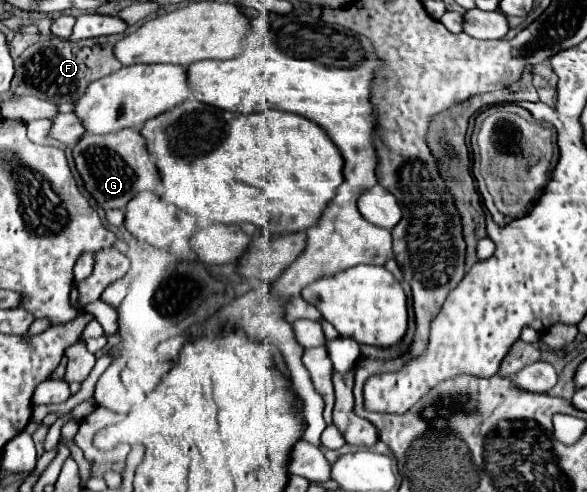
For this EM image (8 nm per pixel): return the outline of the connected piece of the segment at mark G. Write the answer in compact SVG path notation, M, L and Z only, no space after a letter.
M122 129L106 135L86 133L72 149L76 169L84 181L86 191L96 199L104 211L124 209L126 203L142 191L156 191L158 171L154 161L148 157L144 139L136 129Z

